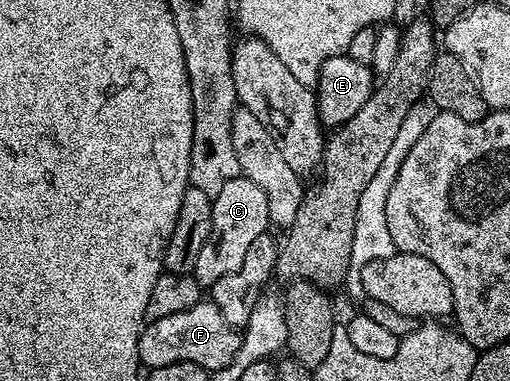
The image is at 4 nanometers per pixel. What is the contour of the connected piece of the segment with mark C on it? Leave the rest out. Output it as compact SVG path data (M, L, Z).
M239 176L228 181L220 194L212 198L212 232L200 248L200 256L196 260L194 279L204 288L214 285L220 276L228 276L228 272L236 272L240 264L244 264L244 256L248 247L256 236L267 233L271 225L270 213L268 212L268 196L260 184L256 184L251 178Z

